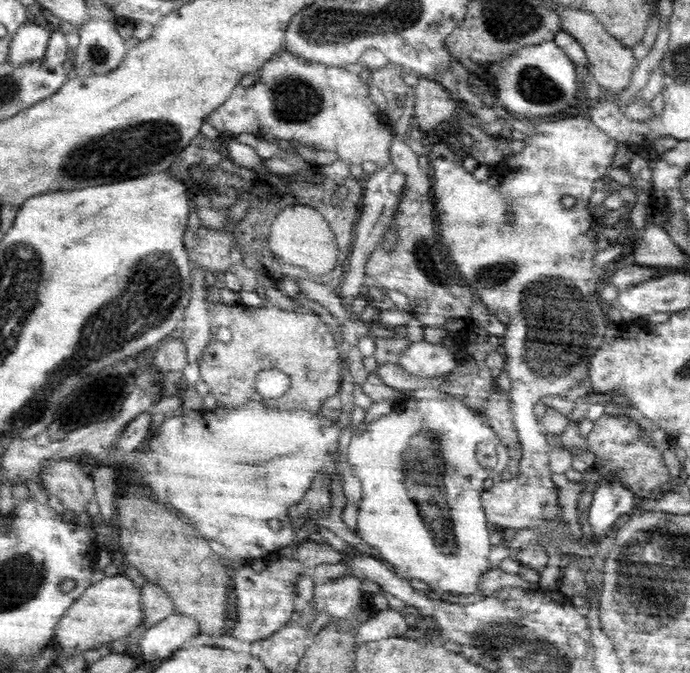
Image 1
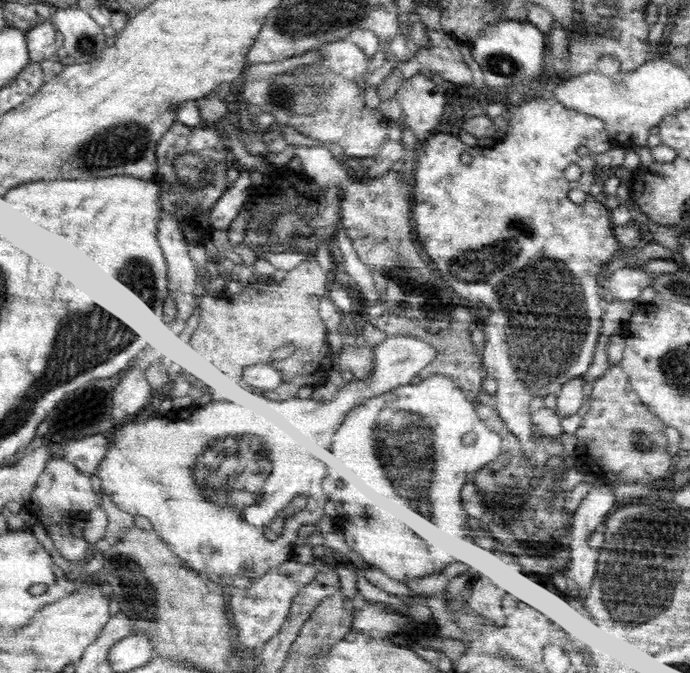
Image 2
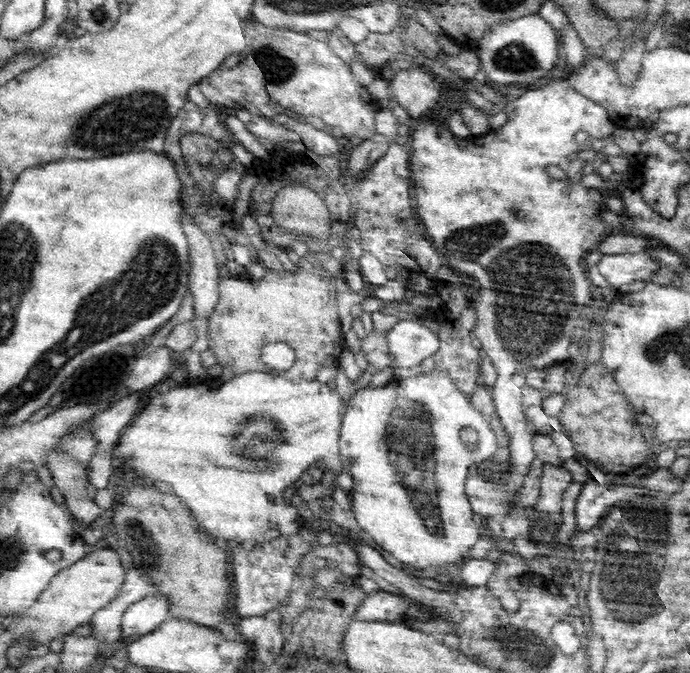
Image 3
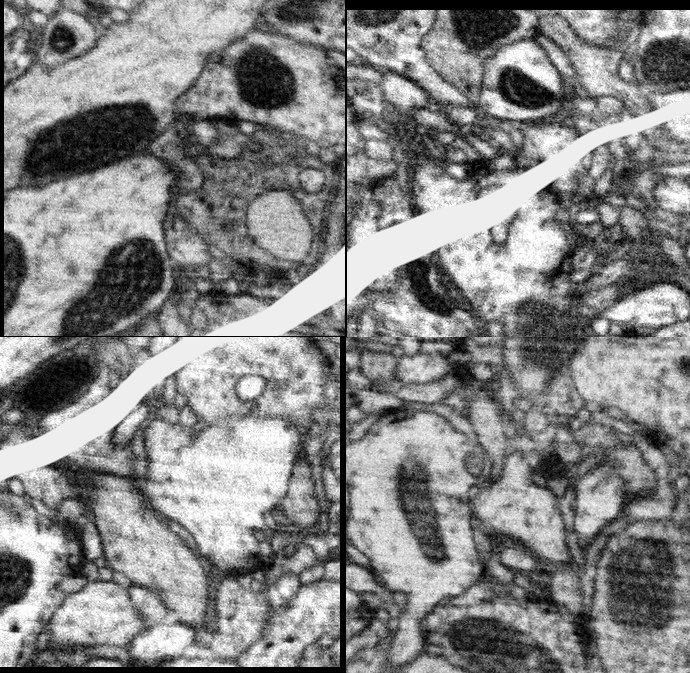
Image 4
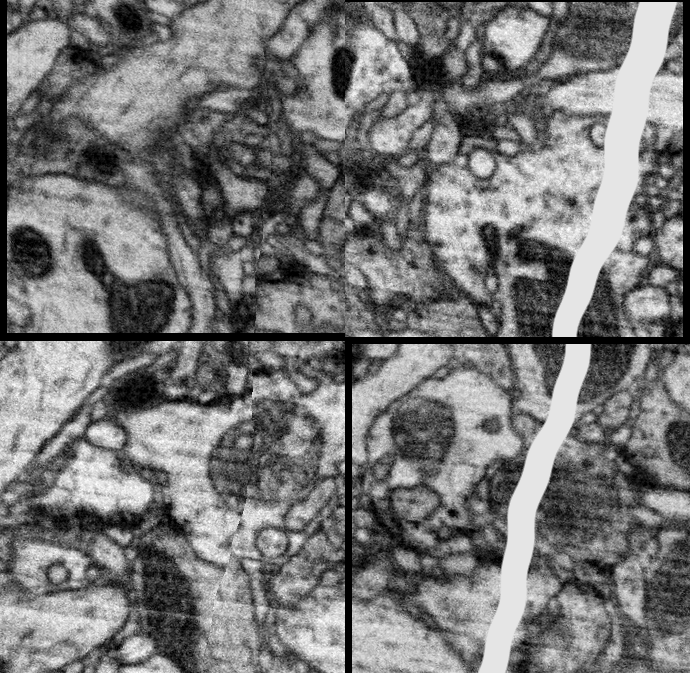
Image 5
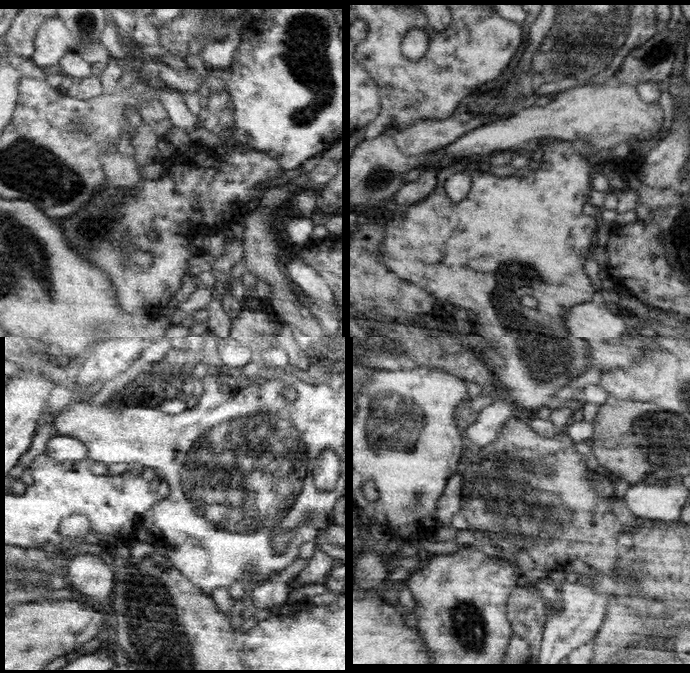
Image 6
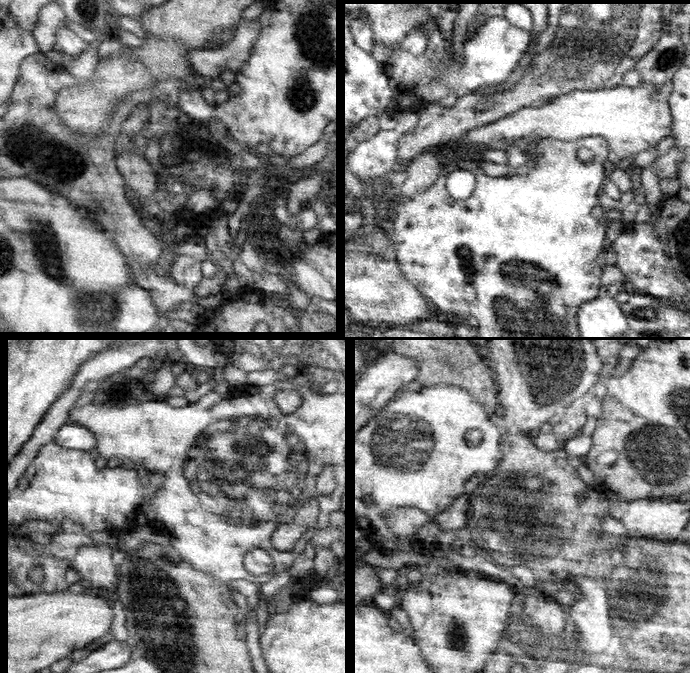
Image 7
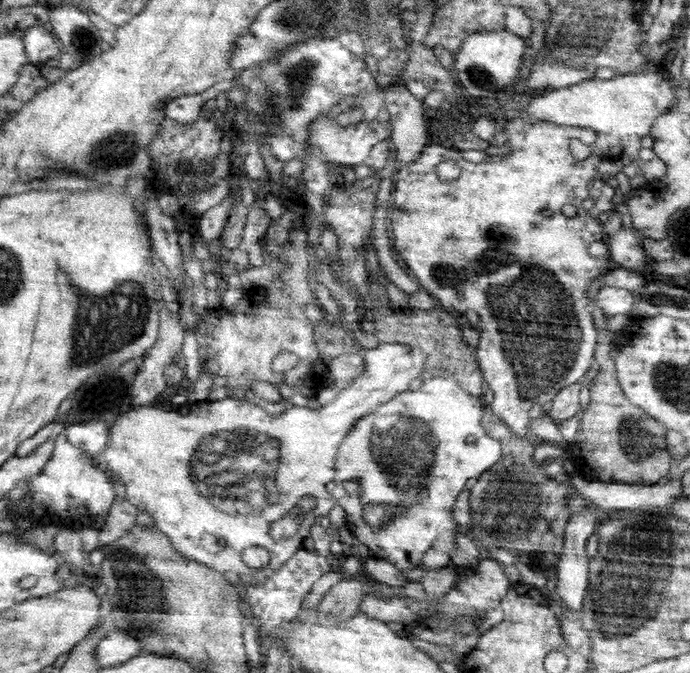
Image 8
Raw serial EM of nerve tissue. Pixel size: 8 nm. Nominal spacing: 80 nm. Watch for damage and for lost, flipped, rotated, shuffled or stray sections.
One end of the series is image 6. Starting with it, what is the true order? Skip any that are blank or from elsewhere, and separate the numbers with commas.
6, 7, 5, 8, 2, 3, 1, 4

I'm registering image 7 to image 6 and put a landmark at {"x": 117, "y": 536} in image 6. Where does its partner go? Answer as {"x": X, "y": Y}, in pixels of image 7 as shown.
{"x": 122, "y": 529}

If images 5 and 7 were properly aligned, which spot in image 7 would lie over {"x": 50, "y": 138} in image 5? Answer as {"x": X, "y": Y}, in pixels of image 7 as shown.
{"x": 14, "y": 143}

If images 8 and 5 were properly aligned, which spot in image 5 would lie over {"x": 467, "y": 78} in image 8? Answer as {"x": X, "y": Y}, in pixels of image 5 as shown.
{"x": 496, "y": 62}

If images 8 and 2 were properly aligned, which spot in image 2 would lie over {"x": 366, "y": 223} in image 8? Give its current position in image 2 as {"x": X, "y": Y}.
{"x": 381, "y": 216}

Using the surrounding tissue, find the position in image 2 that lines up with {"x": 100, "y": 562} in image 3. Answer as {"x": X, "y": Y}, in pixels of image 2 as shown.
{"x": 89, "y": 597}

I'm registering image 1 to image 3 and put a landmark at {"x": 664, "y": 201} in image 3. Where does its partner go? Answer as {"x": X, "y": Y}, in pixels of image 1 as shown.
{"x": 682, "y": 232}

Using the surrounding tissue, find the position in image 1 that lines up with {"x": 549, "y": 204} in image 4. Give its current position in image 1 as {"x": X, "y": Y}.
{"x": 564, "y": 189}

